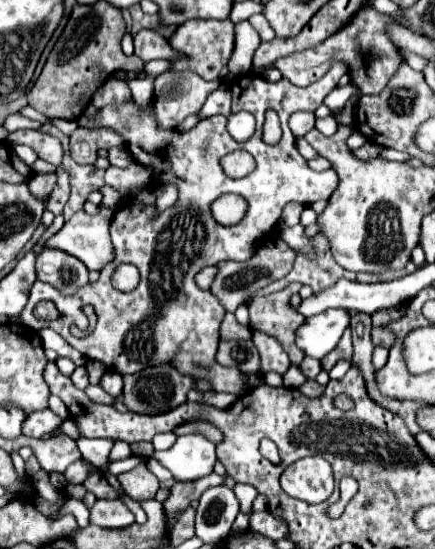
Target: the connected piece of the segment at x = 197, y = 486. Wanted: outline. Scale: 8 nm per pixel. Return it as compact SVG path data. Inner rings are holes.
M211 473L207 477L201 477L197 481L189 481L189 483L175 483L173 489L171 489L169 499L163 503L165 511L169 513L169 529L173 527L175 517L177 517L179 511L189 507L189 503L193 499L199 499L205 489L209 489L213 485L219 485L219 483L223 483L223 477L219 477L217 473Z

